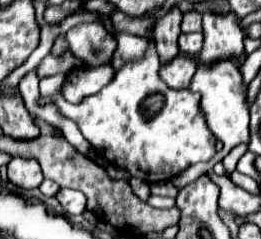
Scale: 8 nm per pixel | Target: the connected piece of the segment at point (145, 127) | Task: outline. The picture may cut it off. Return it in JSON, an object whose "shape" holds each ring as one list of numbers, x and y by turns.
{"shape":[[154,42,142,62,130,62,120,68,106,88,86,96,80,104,72,104,64,98,62,84,64,76,42,78,40,94,52,98,58,110,78,124,96,152,142,182,154,184,158,180,172,180,188,166,208,162,216,154,216,136,202,120,198,92,174,90,160,80]]}

